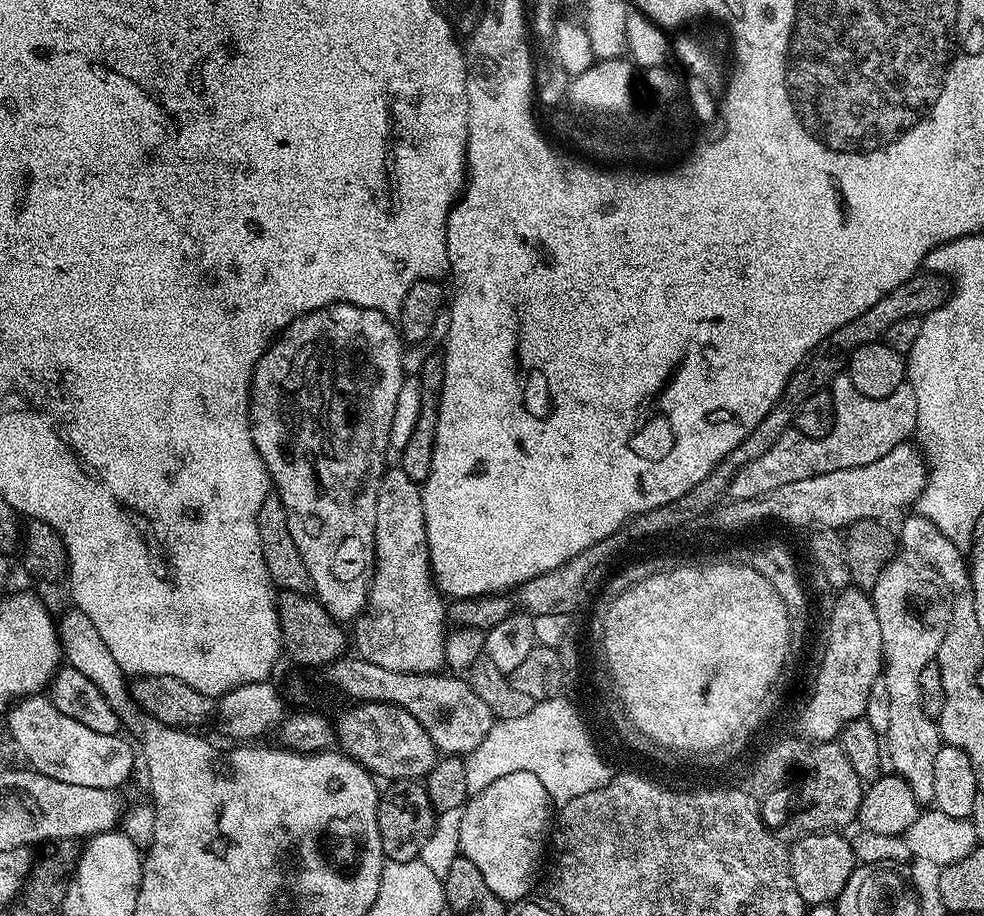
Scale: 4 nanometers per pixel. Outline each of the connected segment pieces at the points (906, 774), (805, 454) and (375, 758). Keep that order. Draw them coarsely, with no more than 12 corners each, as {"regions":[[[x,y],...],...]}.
{"regions":[[[889,559],[870,590],[891,771],[934,798],[937,721],[918,678],[946,638],[946,582]],[[832,380],[839,426],[782,433],[736,470],[733,501],[866,466],[916,432],[906,382],[875,400]],[[356,702],[339,751],[391,782],[423,778],[436,744],[414,714]]]}

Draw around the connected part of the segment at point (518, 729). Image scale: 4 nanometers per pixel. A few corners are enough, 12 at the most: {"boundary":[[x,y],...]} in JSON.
{"boundary":[[561,702],[496,720],[464,761],[469,793],[529,772],[557,805],[601,751]]}

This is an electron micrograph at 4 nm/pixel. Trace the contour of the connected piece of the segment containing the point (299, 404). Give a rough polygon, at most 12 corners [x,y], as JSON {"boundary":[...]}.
{"boundary":[[373,308],[300,316],[248,417],[330,615],[368,607],[406,375]]}

